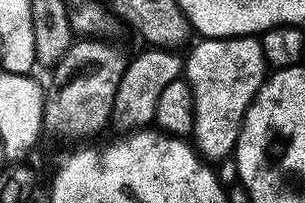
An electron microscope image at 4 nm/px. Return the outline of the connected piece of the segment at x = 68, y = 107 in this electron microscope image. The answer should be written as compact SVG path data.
M85 37L83 39L73 40L72 45L66 51L66 55L62 55L62 59L55 65L52 77L52 86L49 84L46 89L44 98L44 129L52 133L77 133L80 137L88 137L91 133L96 133L105 124L106 126L112 119L112 108L114 107L114 95L118 95L118 83L122 83L122 75L124 74L124 66L126 64L126 56L116 45L111 45L111 40L97 39L94 37Z

